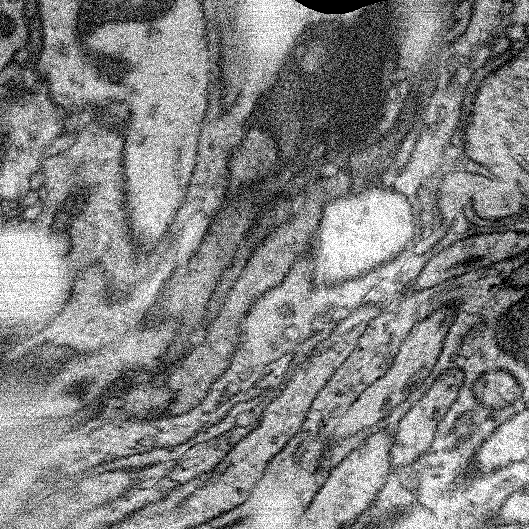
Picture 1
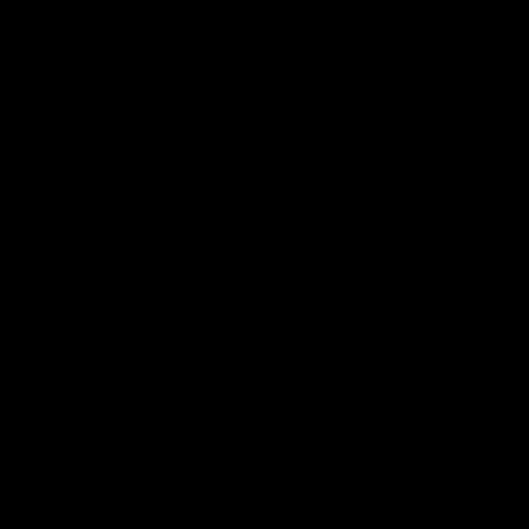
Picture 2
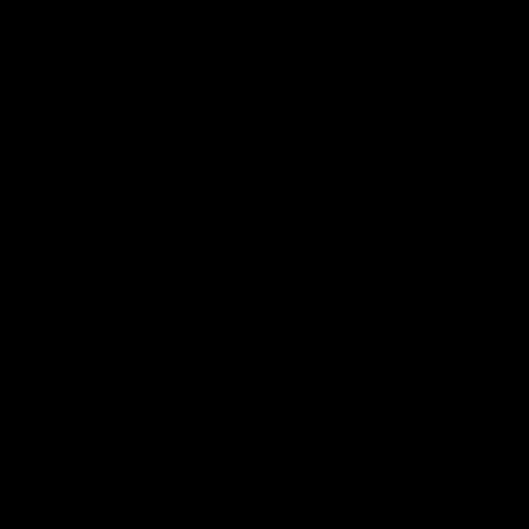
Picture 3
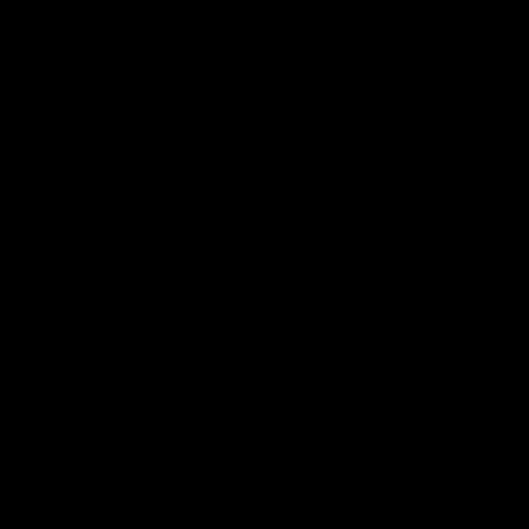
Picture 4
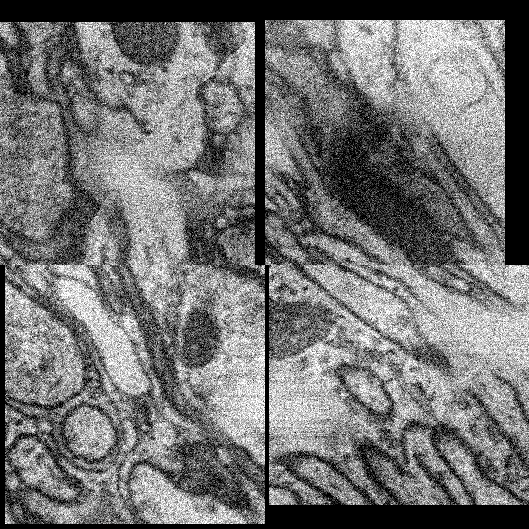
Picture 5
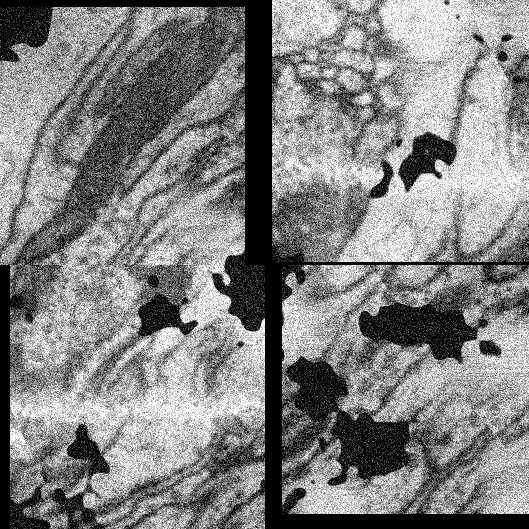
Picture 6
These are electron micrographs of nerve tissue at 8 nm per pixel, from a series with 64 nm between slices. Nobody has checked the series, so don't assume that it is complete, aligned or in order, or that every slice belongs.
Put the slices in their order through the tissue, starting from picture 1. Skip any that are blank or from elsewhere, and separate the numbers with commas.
1, 6, 5

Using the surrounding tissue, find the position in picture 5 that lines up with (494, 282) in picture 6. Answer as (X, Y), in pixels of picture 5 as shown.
(398, 335)

